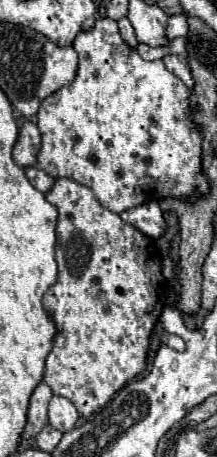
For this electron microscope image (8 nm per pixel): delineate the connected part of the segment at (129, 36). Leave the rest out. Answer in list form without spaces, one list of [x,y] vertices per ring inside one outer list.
[[[123,17],[123,19],[119,19],[117,23],[119,23],[119,33],[121,33],[123,41],[125,41],[131,49],[135,49],[135,47],[139,45],[139,41],[137,41],[137,37],[135,37],[135,31],[133,31],[133,27],[131,27],[129,19],[127,19],[127,17]]]

